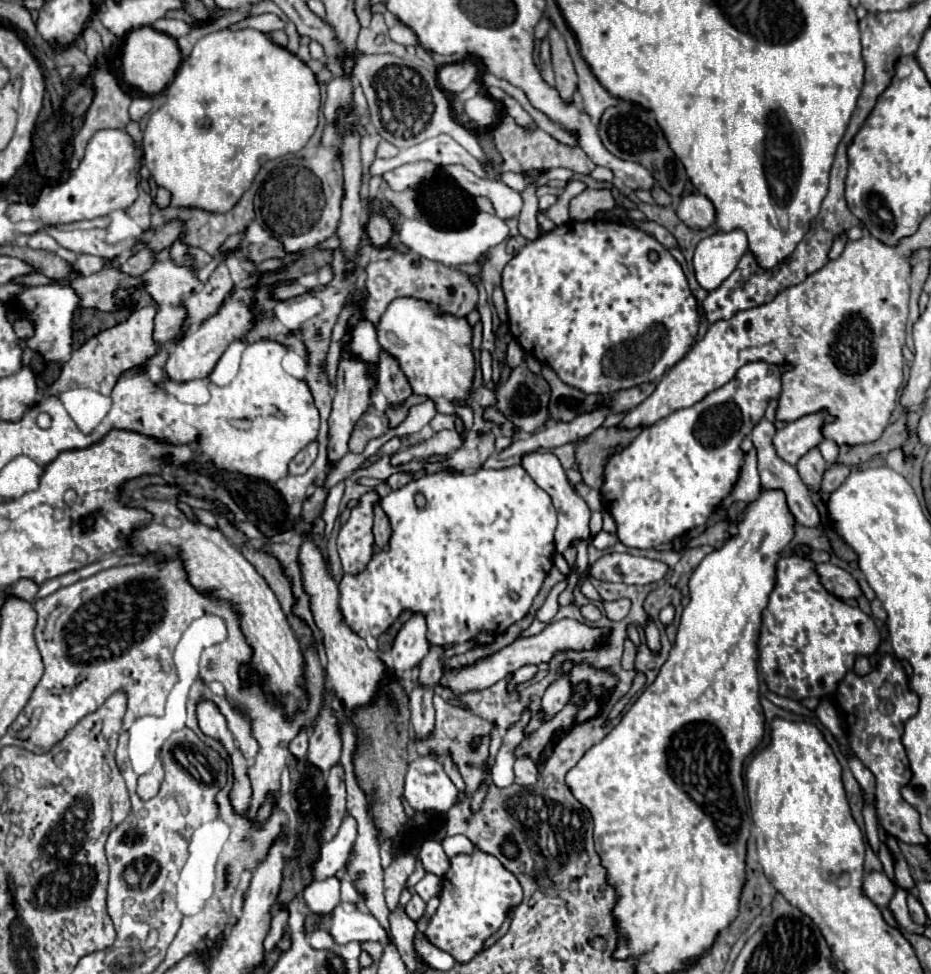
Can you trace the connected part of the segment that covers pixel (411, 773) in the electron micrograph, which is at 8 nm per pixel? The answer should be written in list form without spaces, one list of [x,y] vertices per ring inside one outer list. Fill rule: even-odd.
[[[433,753],[409,763],[403,795],[415,811],[447,811],[455,803],[457,793],[457,787]]]

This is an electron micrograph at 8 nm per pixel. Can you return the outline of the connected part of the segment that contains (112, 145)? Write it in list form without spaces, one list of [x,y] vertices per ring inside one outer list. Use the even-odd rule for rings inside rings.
[[[105,129],[93,135],[87,145],[85,157],[79,167],[69,175],[67,181],[59,185],[49,185],[41,191],[33,205],[11,203],[7,215],[13,221],[21,219],[41,219],[47,227],[73,223],[83,219],[103,217],[115,209],[127,209],[137,199],[137,171],[141,167],[141,149],[135,149],[133,139],[119,129]]]

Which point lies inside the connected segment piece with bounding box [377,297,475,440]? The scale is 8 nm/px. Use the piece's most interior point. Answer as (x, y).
(433, 349)

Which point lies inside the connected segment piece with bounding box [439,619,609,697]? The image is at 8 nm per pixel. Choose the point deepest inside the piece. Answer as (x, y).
(566, 634)

